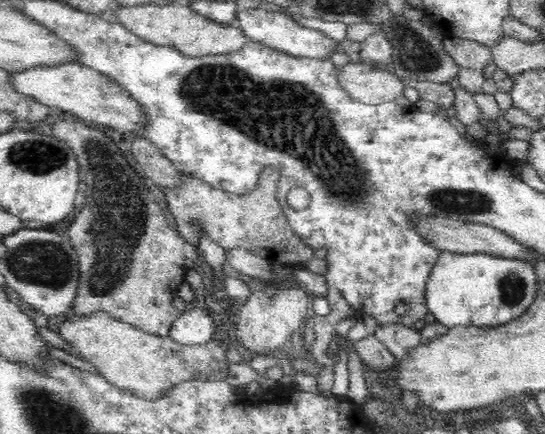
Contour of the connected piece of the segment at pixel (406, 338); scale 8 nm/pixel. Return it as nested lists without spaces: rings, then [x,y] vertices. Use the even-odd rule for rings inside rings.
[[[400,323],[380,324],[375,329],[374,336],[386,345],[398,362],[404,361],[410,351],[421,343],[420,330],[408,328]]]

